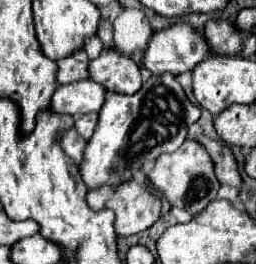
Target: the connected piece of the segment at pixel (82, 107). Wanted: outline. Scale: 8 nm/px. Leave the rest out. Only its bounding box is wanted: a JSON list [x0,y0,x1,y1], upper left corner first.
[50,81,106,117]

